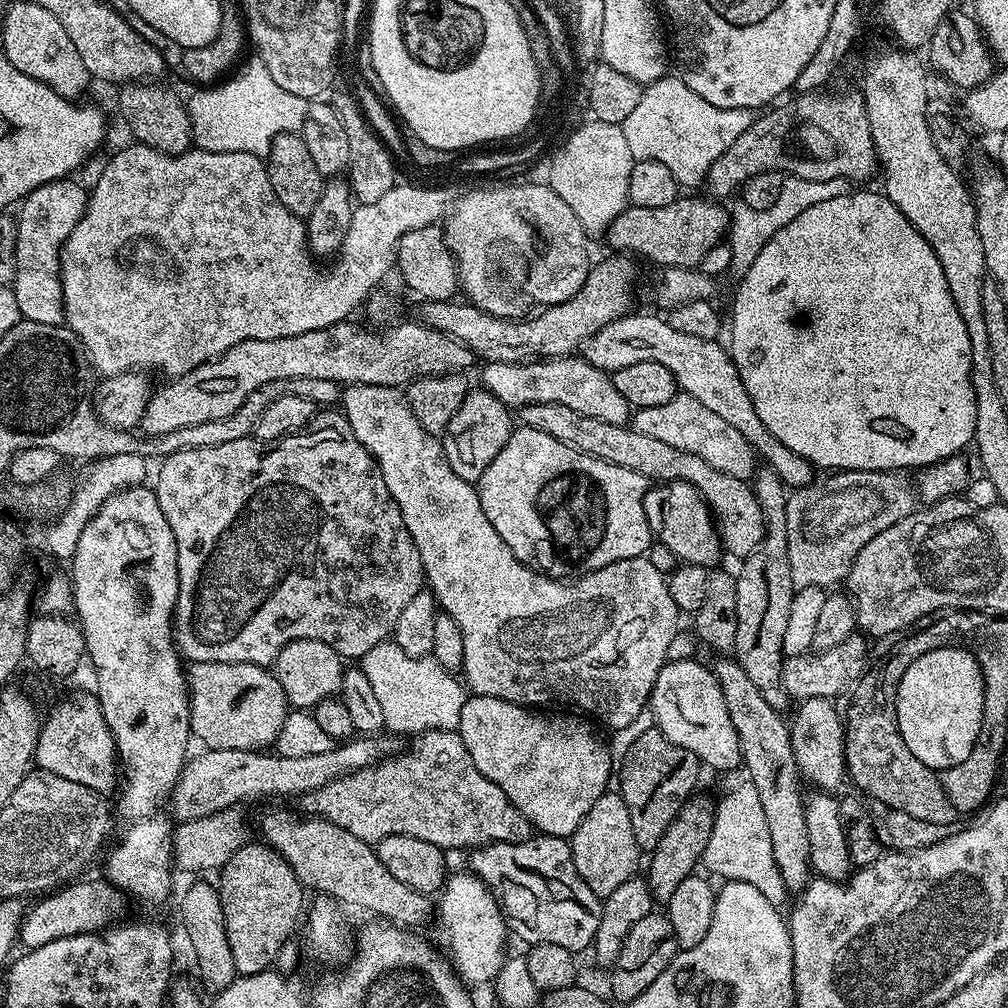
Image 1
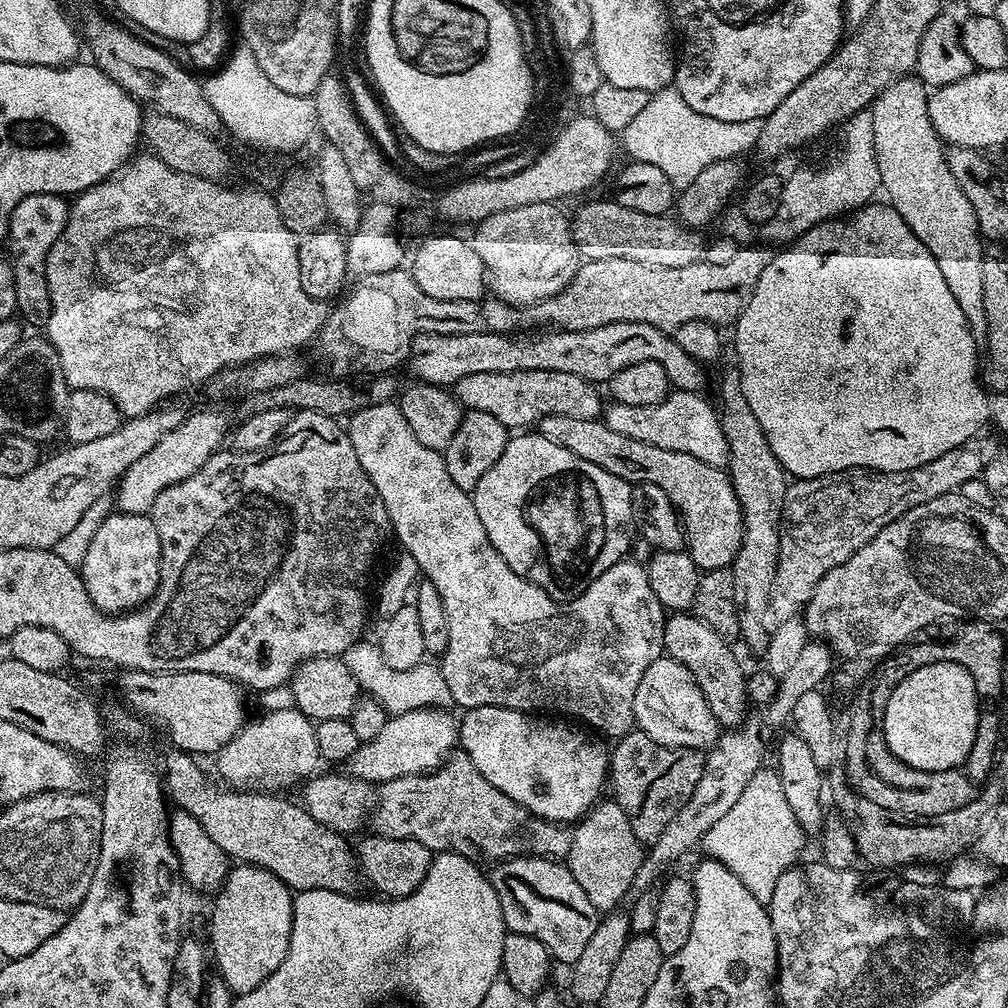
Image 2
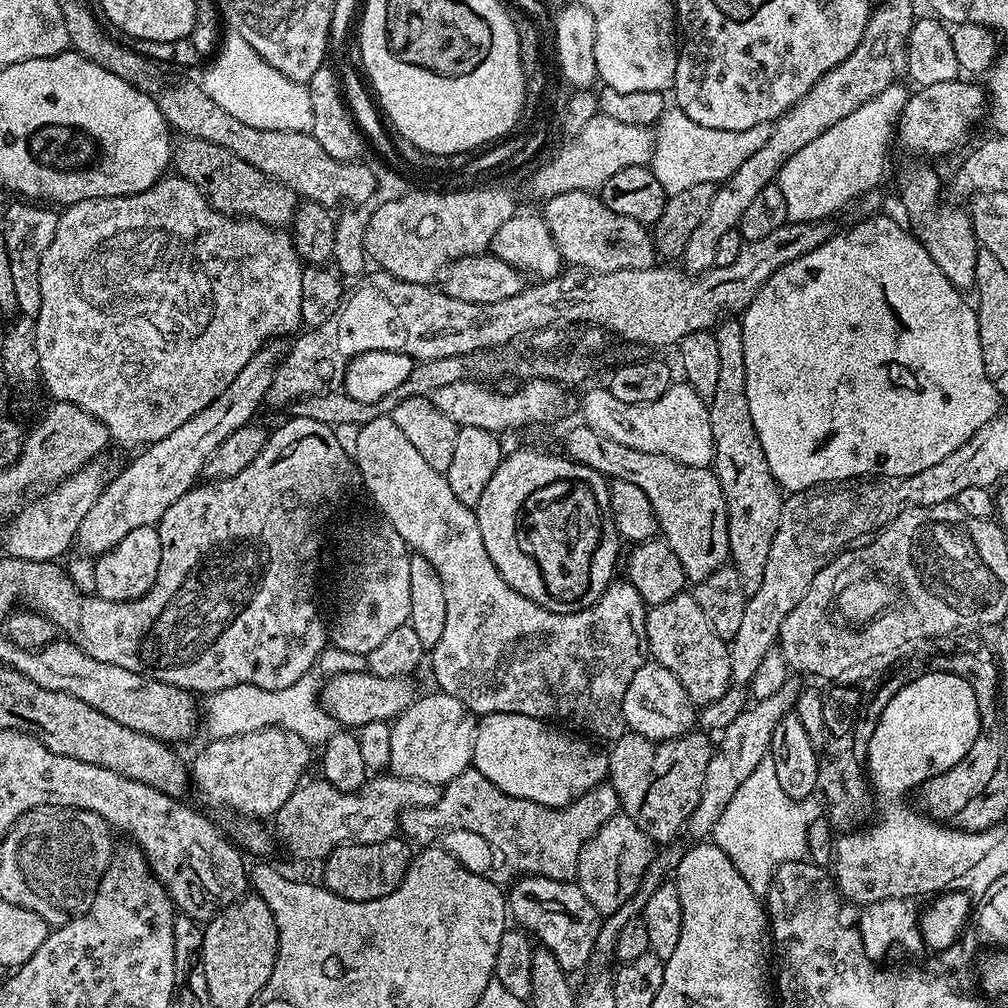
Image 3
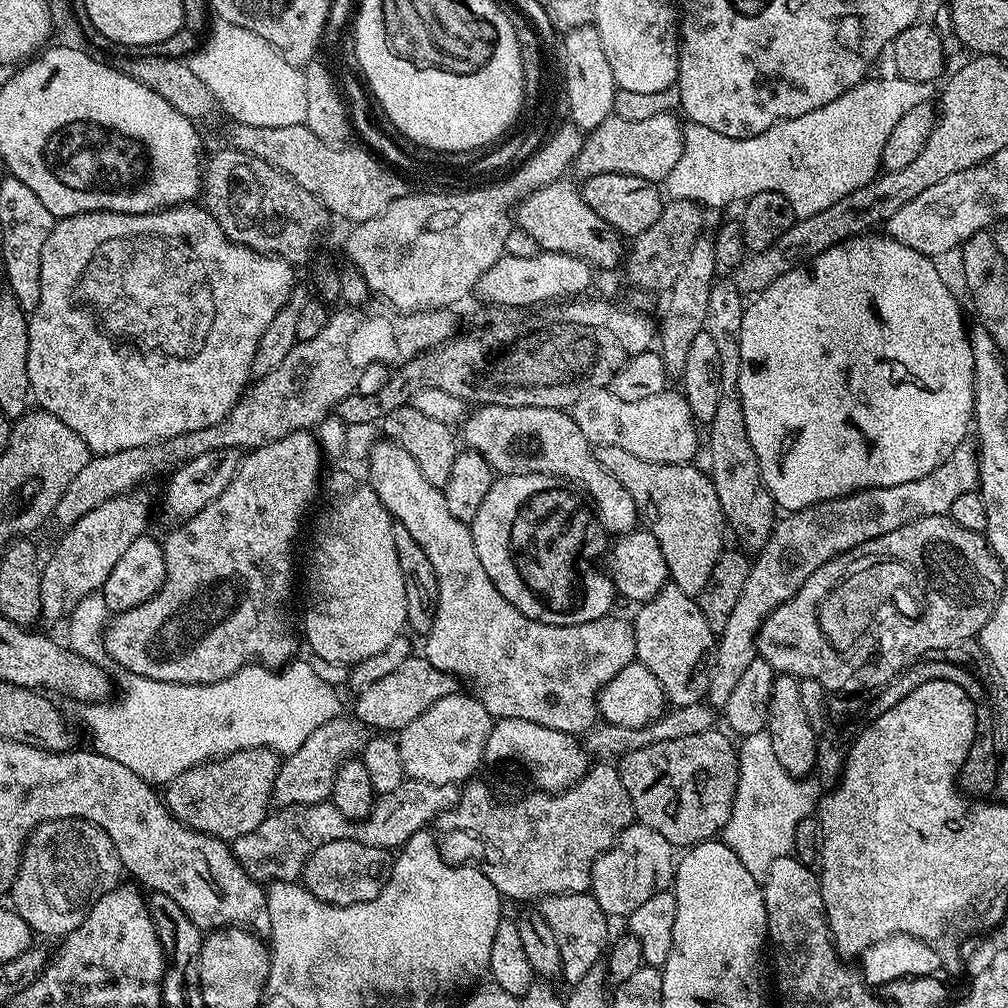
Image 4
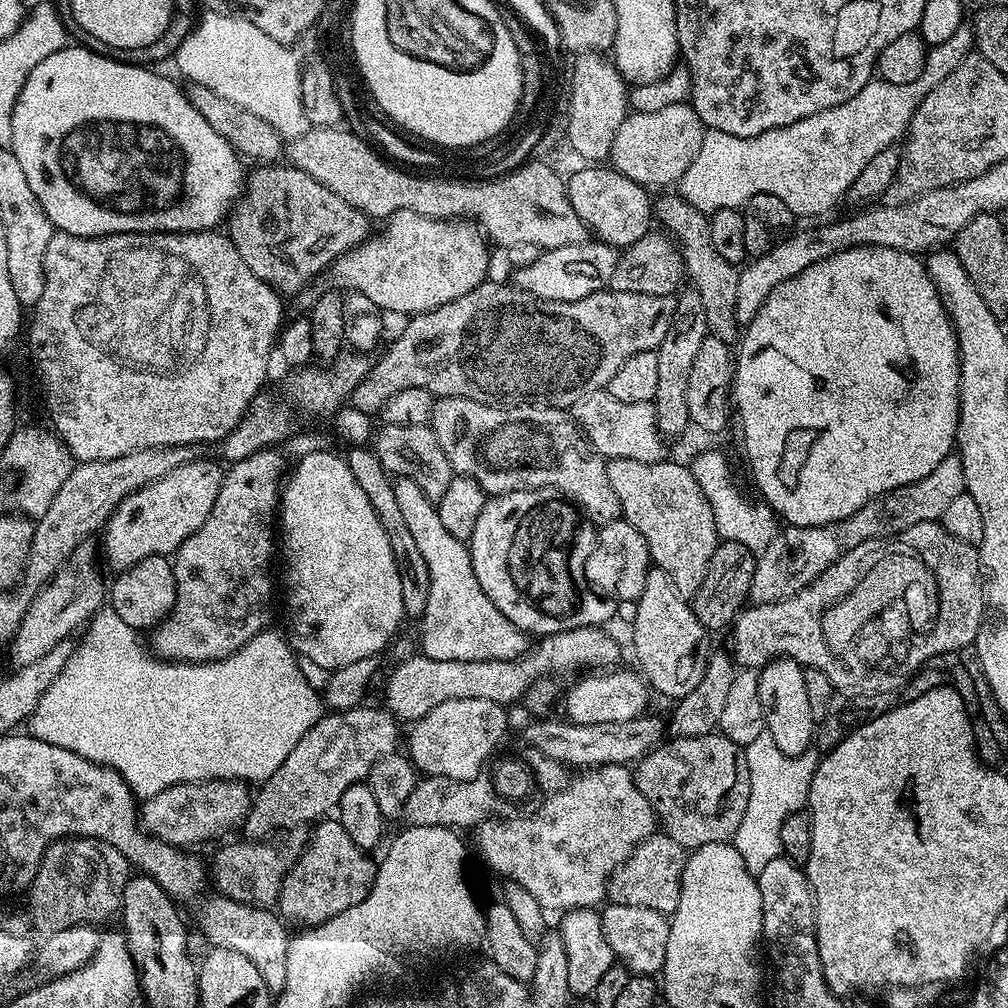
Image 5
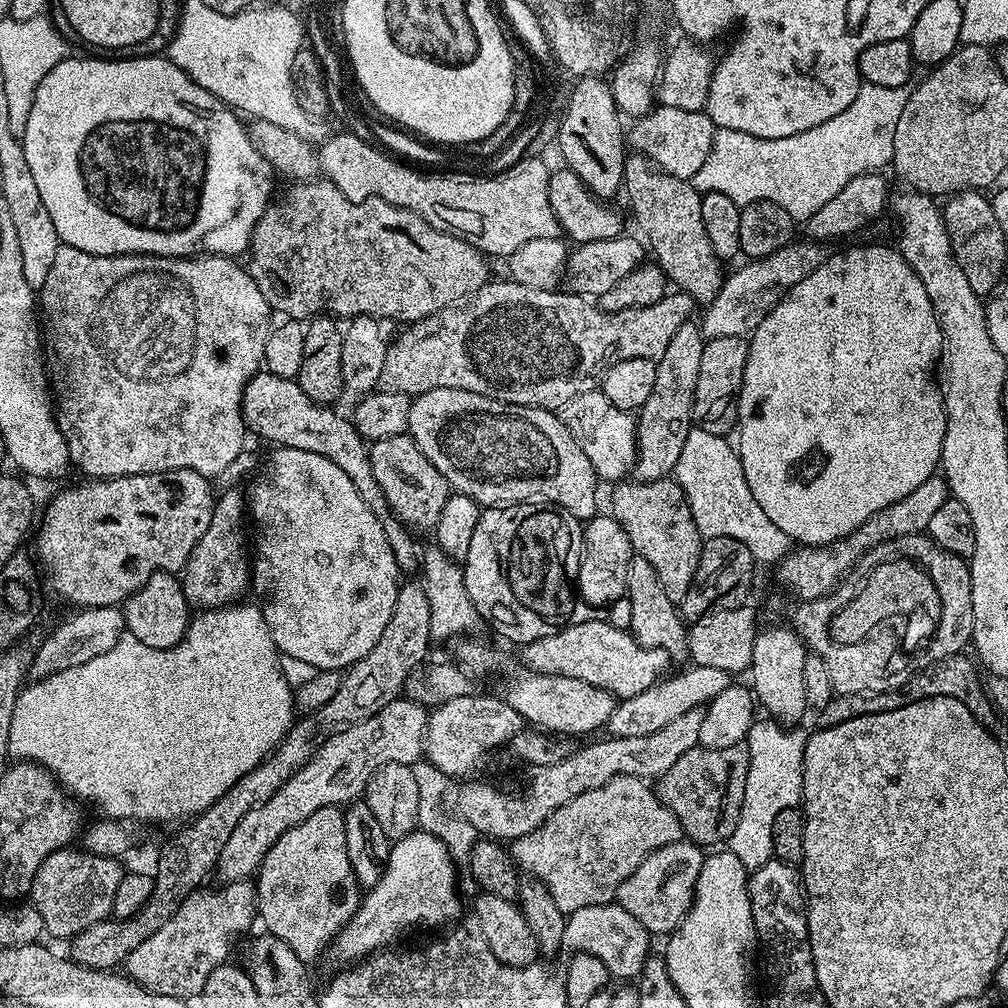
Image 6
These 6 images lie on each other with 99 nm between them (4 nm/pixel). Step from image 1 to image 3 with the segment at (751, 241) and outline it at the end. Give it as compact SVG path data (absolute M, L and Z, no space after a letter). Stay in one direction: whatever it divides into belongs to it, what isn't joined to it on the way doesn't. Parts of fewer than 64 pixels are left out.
M897 82L886 86L882 94L862 102L858 110L846 114L830 130L818 134L814 142L806 142L780 167L778 183L786 197L786 214L791 223L816 223L828 220L851 200L859 201L866 193L879 189L884 176L883 164L888 160L888 138L893 137L900 111L906 106L909 89Z

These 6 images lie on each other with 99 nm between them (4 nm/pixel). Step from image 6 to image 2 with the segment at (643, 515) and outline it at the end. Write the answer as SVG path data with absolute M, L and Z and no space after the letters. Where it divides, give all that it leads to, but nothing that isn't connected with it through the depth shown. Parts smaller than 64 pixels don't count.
M550 414L540 419L538 431L542 438L550 438L550 442L558 446L566 446L570 454L578 454L578 458L586 458L586 462L594 462L594 466L602 466L602 470L621 476L623 480L633 485L653 484L658 486L658 490L664 490L666 498L670 498L670 502L678 510L679 519L684 525L686 551L697 568L709 572L715 568L728 568L731 565L742 546L744 519L742 510L738 506L738 494L734 494L732 480L724 468L710 466L694 458L694 454L682 454L678 450L662 450L662 446L654 446L650 442L638 442L638 438L626 438L626 434L617 434L616 431L610 430L610 426L600 418L587 420L566 418L566 414Z

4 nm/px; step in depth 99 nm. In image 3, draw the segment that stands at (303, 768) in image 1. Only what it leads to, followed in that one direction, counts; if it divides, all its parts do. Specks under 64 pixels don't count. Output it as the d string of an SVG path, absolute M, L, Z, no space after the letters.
M432 690L429 696L417 695L414 703L401 716L391 721L390 762L388 763L391 775L401 781L417 780L420 784L437 784L437 786L449 784L451 780L458 778L458 774L465 772L472 763L477 723L477 717L472 711L450 694Z

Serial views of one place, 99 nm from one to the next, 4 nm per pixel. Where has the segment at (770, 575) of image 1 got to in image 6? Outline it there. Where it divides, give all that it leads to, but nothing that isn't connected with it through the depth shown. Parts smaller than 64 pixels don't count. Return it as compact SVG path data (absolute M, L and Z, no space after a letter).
M639 154L625 155L622 188L625 193L628 191L628 204L640 227L639 235L646 241L651 255L652 252L656 255L653 256L655 263L664 269L669 281L679 291L694 297L697 305L711 304L724 284L726 272L720 269L723 268L722 261L718 254L714 254L710 238L706 238L701 193L689 181L659 171L655 164Z

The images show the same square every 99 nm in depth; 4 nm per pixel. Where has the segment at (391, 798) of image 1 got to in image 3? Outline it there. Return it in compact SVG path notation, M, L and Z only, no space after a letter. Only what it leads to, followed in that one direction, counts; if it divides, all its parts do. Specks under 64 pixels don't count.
M471 766L458 774L458 778L443 785L441 792L444 793L425 808L405 807L398 817L399 831L405 832L405 837L413 836L420 846L439 841L436 839L447 832L477 836L492 851L492 869L487 869L486 875L501 886L521 876L575 881L582 846L586 846L586 842L590 842L590 838L594 838L594 834L621 811L618 794L607 782L595 784L573 804L551 808L498 790L490 778Z

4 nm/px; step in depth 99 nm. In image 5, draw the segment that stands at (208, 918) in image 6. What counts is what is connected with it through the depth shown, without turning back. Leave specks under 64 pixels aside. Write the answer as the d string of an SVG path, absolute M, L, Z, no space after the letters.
M303 827L285 830L263 840L241 839L241 844L221 843L212 864L210 860L210 880L216 883L215 891L221 896L229 896L240 904L272 906L280 899L280 888L284 876L296 864L296 859L304 851L310 839Z

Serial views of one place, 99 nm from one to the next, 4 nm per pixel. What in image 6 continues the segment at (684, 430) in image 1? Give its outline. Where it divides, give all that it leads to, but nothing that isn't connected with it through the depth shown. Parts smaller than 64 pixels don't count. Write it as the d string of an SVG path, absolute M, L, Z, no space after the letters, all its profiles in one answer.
M603 391L587 392L578 394L578 398L570 398L564 407L559 409L558 415L563 420L564 425L570 430L572 437L578 442L578 446L590 458L590 466L594 466L597 477L601 481L612 480L611 482L620 482L625 479L624 476L633 471L636 467L636 421L637 417L626 410L618 410L608 398L604 396Z

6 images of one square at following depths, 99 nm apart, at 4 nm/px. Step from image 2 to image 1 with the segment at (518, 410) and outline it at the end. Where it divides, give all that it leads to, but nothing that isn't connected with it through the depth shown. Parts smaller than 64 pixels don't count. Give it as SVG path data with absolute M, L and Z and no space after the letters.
M579 355L557 356L554 360L541 359L539 362L485 363L480 372L483 391L498 398L510 410L534 402L558 402L586 414L586 418L598 418L598 422L627 425L630 420L630 405L612 385L611 375L590 366Z

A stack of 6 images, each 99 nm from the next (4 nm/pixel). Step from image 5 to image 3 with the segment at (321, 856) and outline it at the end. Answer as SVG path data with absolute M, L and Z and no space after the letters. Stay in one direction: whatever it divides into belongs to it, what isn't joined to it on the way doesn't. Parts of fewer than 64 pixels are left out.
M393 838L373 844L339 844L322 861L323 887L354 902L370 902L386 898L402 882L406 870L412 864L413 849L408 849L403 842L405 843L403 839Z

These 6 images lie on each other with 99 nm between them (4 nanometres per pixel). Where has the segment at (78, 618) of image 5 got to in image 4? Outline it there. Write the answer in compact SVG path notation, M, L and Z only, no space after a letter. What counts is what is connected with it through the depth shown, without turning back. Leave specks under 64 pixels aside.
M144 490L126 492L102 502L102 506L94 506L90 514L82 514L78 522L66 529L52 557L48 561L45 559L42 564L40 615L45 621L71 617L82 598L103 589L106 578L110 578L110 570L114 570L114 565L121 560L130 542L149 531L148 507L151 504L152 500Z

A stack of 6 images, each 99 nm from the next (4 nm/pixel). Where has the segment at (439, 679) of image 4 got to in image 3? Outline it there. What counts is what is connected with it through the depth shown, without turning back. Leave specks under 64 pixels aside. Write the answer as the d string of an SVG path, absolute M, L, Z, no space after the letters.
M367 670L347 672L337 676L328 676L323 681L318 695L321 704L331 714L337 725L348 730L358 730L366 726L366 722L379 720L391 722L401 716L414 703L418 695L418 689L411 684L412 682L407 676L382 678Z

